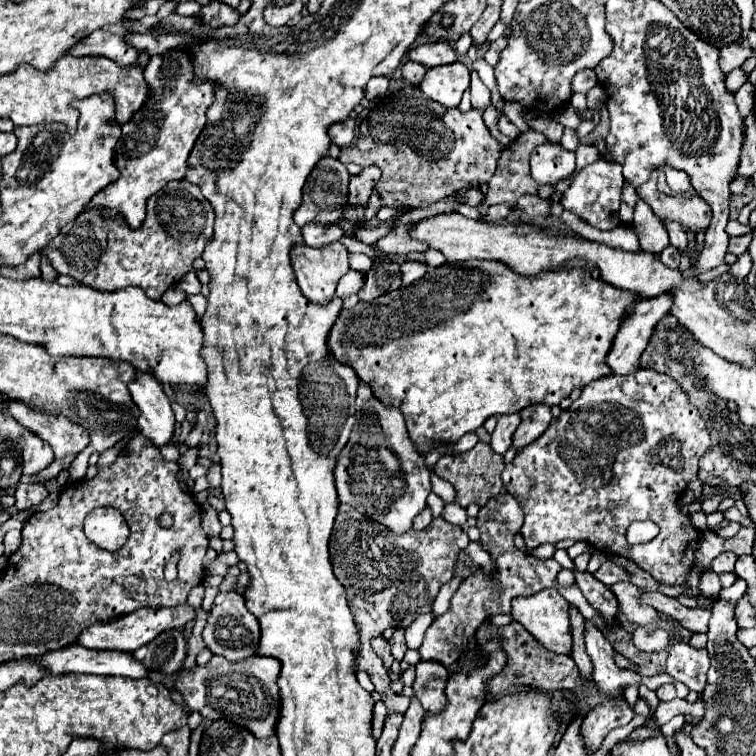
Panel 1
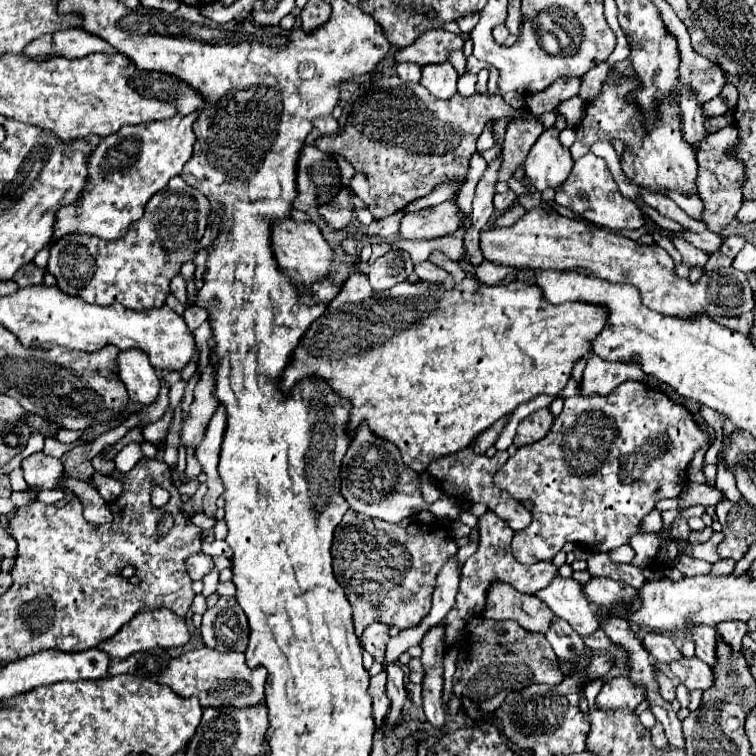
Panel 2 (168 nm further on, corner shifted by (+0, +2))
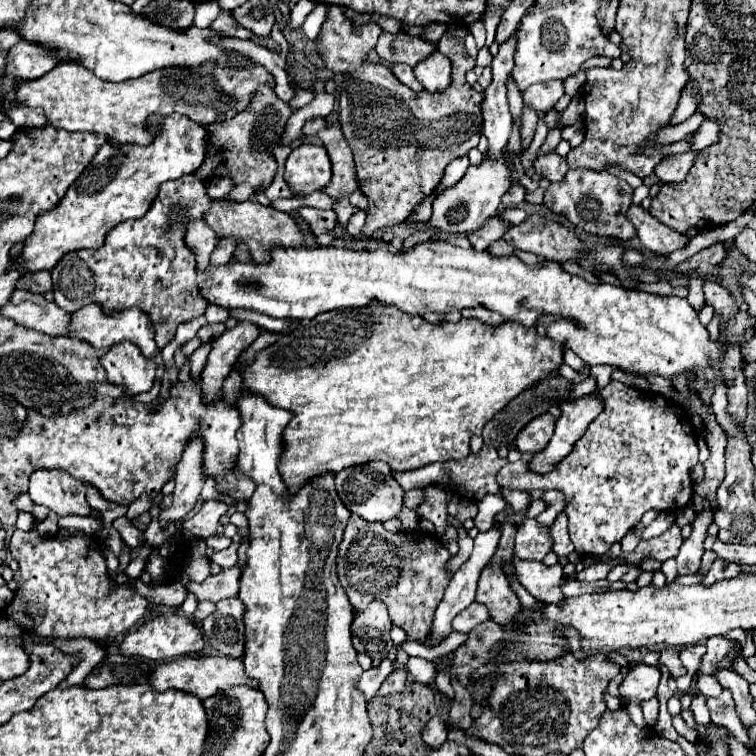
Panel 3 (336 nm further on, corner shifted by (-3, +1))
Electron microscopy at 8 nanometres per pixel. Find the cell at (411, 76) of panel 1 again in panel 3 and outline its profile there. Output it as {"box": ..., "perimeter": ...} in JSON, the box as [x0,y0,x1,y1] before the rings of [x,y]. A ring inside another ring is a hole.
{"box":[392,64,422,92],"perimeter":[[[394,64],[394,66],[392,66],[392,72],[394,72],[394,76],[396,76],[402,84],[406,84],[408,88],[412,88],[414,92],[420,92],[420,90],[422,90],[422,84],[416,80],[412,66],[408,66],[408,64]]]}

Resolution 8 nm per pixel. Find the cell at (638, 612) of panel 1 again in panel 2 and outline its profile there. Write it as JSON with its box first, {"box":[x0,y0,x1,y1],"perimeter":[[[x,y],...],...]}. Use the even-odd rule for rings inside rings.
{"box":[583,577,637,605],"perimeter":[[[593,577],[589,583],[583,585],[585,595],[589,601],[595,601],[597,605],[613,605],[613,601],[629,601],[629,597],[633,597],[633,593],[637,593],[637,589],[621,583],[621,581],[613,581],[613,579],[605,579],[605,577]]]}

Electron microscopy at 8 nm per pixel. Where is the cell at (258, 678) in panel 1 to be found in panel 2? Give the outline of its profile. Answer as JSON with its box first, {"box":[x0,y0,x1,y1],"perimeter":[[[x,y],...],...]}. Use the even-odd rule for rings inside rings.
{"box":[159,647,265,707],"perimeter":[[[209,647],[193,649],[171,659],[159,675],[161,685],[171,687],[181,697],[199,697],[203,707],[261,705],[265,701],[265,679],[265,669],[249,669],[243,653],[219,653]]]}

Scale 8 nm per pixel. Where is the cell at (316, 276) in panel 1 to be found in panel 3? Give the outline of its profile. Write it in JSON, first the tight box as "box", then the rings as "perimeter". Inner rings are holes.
{"box":[204,200,304,263],"perimeter":[[[214,200],[212,210],[208,210],[204,220],[210,224],[210,228],[219,239],[233,237],[237,245],[247,245],[253,261],[257,263],[269,262],[272,258],[270,254],[276,248],[304,248],[304,234],[298,220],[286,212],[262,206],[256,200],[248,202]]]}

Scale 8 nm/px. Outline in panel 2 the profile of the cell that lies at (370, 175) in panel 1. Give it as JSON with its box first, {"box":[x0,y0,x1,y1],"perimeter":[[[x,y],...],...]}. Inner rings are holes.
{"box":[319,189,353,231],"perimeter":[[[341,189],[341,193],[337,193],[337,195],[333,197],[333,201],[329,201],[329,203],[325,203],[325,205],[319,205],[319,215],[327,221],[327,225],[329,225],[333,231],[345,229],[347,223],[351,221],[351,217],[353,217],[351,195],[353,195],[353,193]]]}

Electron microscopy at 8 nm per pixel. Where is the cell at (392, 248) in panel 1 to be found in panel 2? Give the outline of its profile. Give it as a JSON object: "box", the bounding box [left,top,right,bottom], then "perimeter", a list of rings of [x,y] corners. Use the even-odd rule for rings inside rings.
{"box":[399,199,467,239],"perimeter":[[[449,199],[431,209],[407,213],[401,221],[399,235],[403,239],[437,239],[443,235],[453,235],[463,227],[465,217],[467,215],[459,211],[457,201]]]}

